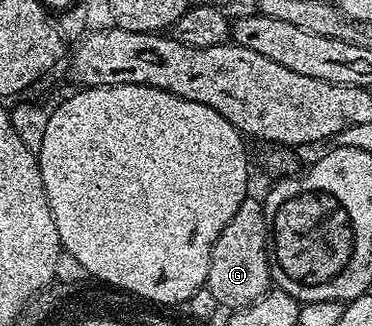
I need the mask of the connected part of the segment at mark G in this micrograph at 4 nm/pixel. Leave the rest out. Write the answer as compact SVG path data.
M245 198L243 205L239 205L235 217L231 217L231 221L227 221L223 233L219 233L219 237L213 246L213 256L209 259L208 289L214 294L218 304L225 306L226 303L229 309L248 307L250 303L261 298L271 287L269 252L267 250L267 220L262 200L253 198Z

